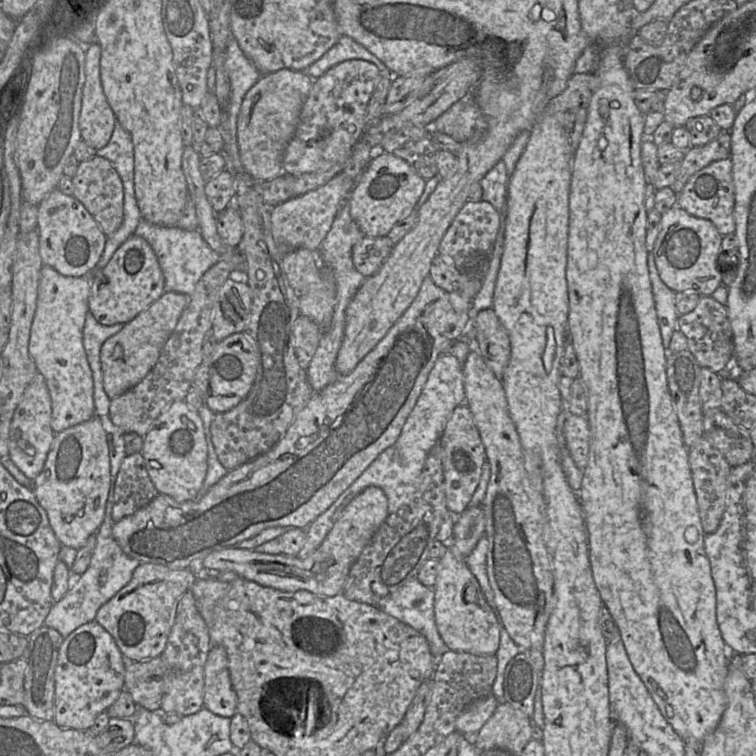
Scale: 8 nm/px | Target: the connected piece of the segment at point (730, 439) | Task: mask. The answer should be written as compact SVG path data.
M722 409L703 413L703 436L724 455L731 467L752 458L754 445L749 431L736 425Z

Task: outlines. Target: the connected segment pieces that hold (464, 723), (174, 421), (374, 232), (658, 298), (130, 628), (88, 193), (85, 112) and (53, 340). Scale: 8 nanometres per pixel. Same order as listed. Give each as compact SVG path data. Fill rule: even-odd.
M492 693L473 701L458 716L456 730L463 736L475 736L493 715L499 703Z
M186 400L175 401L156 419L150 430L143 437L143 440L141 455L145 460L149 477L159 494L168 495L178 503L197 499L201 494L208 468L207 440L203 421L198 411L190 407Z
M382 152L370 159L345 202L364 237L384 237L398 220L409 215L421 197L425 183L426 180L405 160Z
M647 255L647 264L663 346L667 350L672 334L677 329L677 319L679 317L675 304L676 293L667 287L660 278L654 255Z
M141 563L131 581L98 610L95 621L111 634L126 661L159 657L166 647L177 603L195 580L195 574L189 569Z
M94 156L80 162L72 177L73 195L93 216L102 232L108 237L118 230L124 217L124 190L119 174L106 158Z
M98 43L86 48L85 82L79 116L81 140L95 150L108 144L116 123L101 84L100 58L101 48Z
M42 265L36 311L32 321L28 350L37 371L45 378L52 407L51 427L55 433L95 416L94 382L83 346L83 327L89 310L90 276L64 276Z

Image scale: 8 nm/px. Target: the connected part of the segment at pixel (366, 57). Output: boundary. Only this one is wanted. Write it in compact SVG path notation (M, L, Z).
M341 36L339 41L319 60L306 68L304 73L312 79L317 79L333 66L347 60L363 60L374 64L378 68L381 77L393 75L376 56L347 36Z

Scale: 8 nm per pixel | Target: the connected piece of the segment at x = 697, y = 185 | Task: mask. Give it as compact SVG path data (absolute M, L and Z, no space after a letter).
M731 159L714 161L694 173L677 195L676 204L692 216L711 221L722 236L734 234L735 194Z

